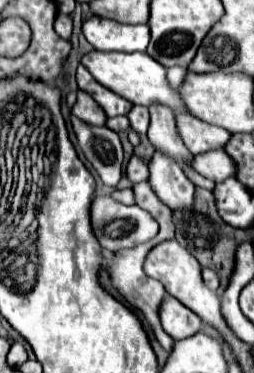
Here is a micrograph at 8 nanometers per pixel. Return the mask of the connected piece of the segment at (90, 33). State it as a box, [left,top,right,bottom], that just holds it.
[83,17,149,51]

